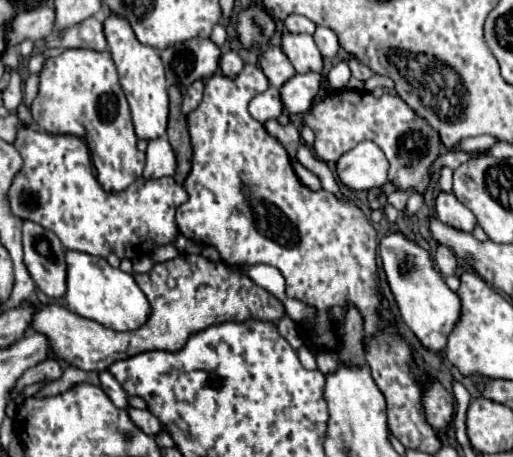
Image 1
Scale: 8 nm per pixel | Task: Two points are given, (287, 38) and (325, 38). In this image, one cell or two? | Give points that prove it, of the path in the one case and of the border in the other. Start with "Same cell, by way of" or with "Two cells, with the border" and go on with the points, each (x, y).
Two cells, with the border (313, 35), (314, 41), (316, 42), (316, 45), (318, 46), (318, 49), (320, 50), (320, 53), (322, 54), (322, 57), (325, 60)

